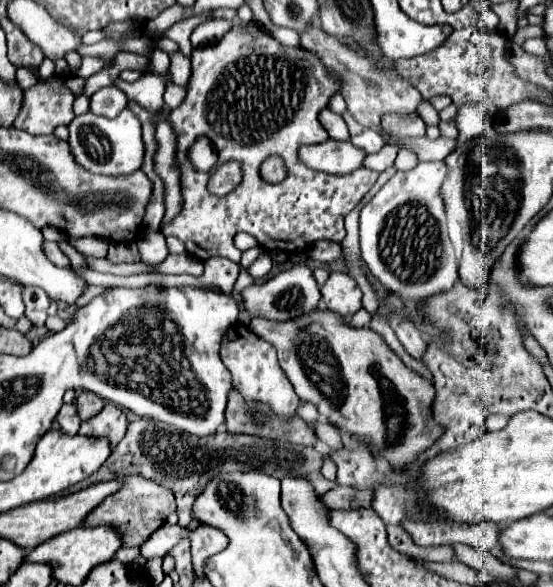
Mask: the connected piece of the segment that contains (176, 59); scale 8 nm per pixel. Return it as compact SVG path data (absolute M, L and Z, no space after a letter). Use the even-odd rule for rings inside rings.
M171 53L171 67L169 67L173 81L181 87L189 83L189 59L183 53Z

